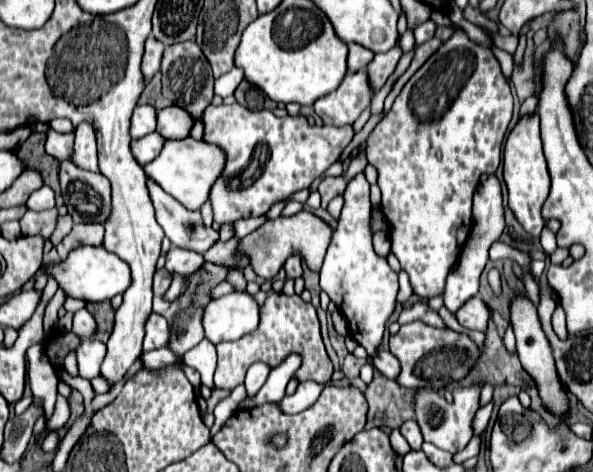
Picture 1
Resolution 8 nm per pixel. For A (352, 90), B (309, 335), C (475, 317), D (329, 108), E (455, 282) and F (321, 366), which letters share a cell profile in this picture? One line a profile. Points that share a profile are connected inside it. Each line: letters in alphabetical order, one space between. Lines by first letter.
A D
B F
C
E

